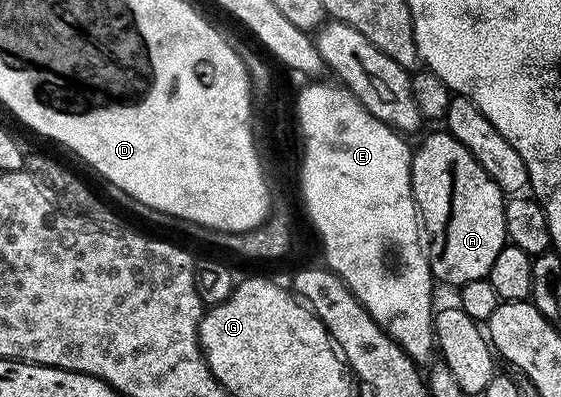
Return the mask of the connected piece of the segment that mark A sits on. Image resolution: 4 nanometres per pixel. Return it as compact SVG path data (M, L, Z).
M441 133L441 135L425 134L428 151L438 153L450 153L450 159L456 159L458 167L458 187L454 201L448 203L448 221L422 221L422 223L442 223L444 237L442 241L448 241L448 249L442 249L440 253L428 253L428 264L432 270L433 280L444 283L453 283L453 288L459 289L463 283L487 279L498 253L506 245L508 234L506 233L506 217L504 205L505 192L489 177L478 165L478 161L469 153L453 135Z

